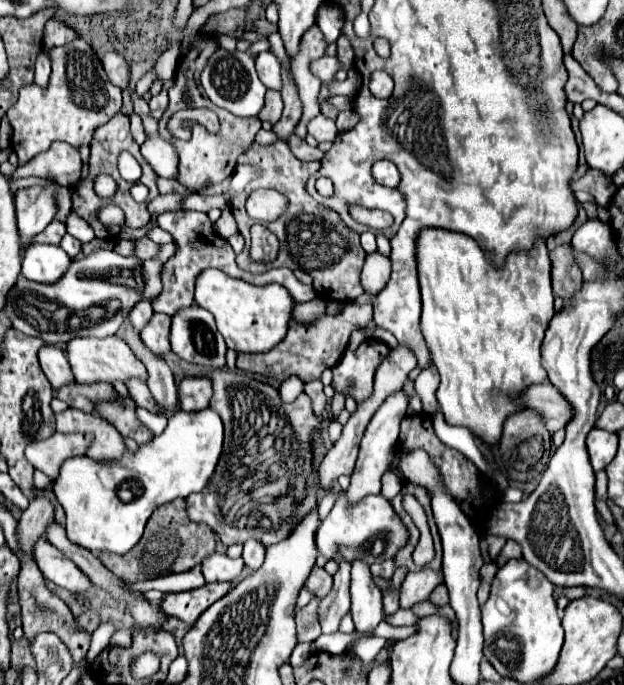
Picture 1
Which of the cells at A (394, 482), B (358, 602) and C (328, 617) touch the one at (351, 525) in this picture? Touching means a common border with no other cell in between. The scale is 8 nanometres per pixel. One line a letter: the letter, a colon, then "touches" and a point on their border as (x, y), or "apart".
A: touches (385, 497)
B: touches (361, 559)
C: touches (341, 556)

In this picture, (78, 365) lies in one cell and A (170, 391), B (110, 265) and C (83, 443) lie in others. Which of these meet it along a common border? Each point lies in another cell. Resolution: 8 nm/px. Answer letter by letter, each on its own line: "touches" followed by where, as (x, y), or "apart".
A: touches (134, 355)
B: touches (92, 337)
C: apart

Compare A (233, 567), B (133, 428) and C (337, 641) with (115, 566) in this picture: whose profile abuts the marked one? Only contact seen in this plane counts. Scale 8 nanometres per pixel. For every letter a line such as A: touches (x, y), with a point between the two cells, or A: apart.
A: touches (207, 557)
B: apart
C: apart

